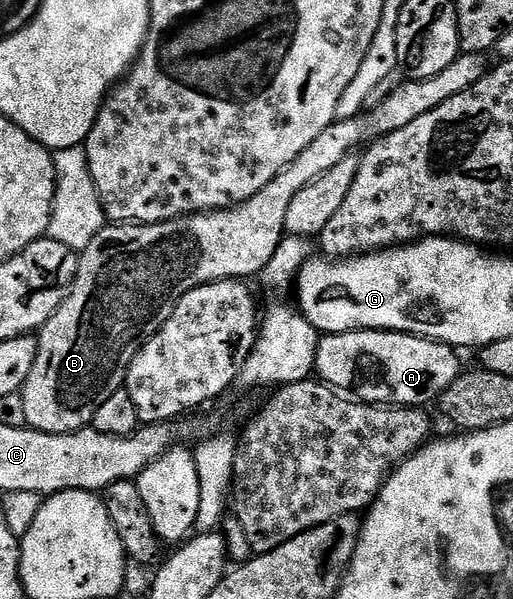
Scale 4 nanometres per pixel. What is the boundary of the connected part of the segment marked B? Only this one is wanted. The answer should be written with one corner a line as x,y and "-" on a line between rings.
478,53
475,55
458,54
455,61
451,61
451,65
447,65
447,69
443,69
443,73
439,73
430,79
414,79
412,81
404,81
377,108
366,110
364,113
357,115
354,119
342,119
334,122
332,127
323,129
323,133
319,133
319,137
315,137
315,141
311,141
311,145
307,145
307,149
303,149
303,153
299,153
299,157
295,157
295,161
291,161
291,165
287,165
287,169
283,169
275,177
271,177
271,181
267,181
267,185
263,185
263,189
259,189
259,193
255,193
255,197
251,197
246,203
241,203
237,207
222,209
219,211
211,211
208,213
198,213
195,215
187,215
179,219
169,219
165,223
142,223
140,225
107,225
97,236
95,241
91,241
91,245
87,245
85,250
80,252
79,258
81,264
77,270
77,280
71,289
71,293
67,297
67,301
63,301
63,305
57,312
50,317
45,326
39,332
37,339
37,356
35,357
35,365
31,365
31,373
27,377
24,387
19,392
19,400
21,399
21,411
25,414
24,422
32,427
35,431
45,431
49,435
71,435
75,431
84,431
92,424
95,413
99,413
99,405
103,405
103,401
107,401
107,397
111,397
111,393
122,390
125,387
125,378
129,375
129,366
131,361
135,361
135,357
139,353
139,349
143,349
143,345
151,337
155,337
155,333
167,321
167,317
171,317
171,313
175,313
175,305
181,300
186,293
196,287
202,287
208,283
218,283
224,279
244,279
248,280
249,275
253,277
260,276
262,269
267,265
267,261
271,261
271,257
275,253
275,249
279,249
282,239
285,238
287,232
285,230
285,218
287,217
287,209
291,206
291,201
295,201
295,195
299,193
299,189
303,189
307,185
311,185
311,181
315,181
319,177
323,177
323,173
327,173
327,169
335,169
335,165
339,165
339,161
343,161
343,157
347,157
358,149
360,143
364,145
370,144
386,135
395,133
399,129
403,129
407,125
411,125
411,121
415,121
415,117
423,117
423,113
431,113
431,109
435,109
439,105
443,105
443,101
451,101
451,97
455,97
459,93
463,93
467,89
471,89
471,85
478,83
487,74
487,66
485,67
486,56

